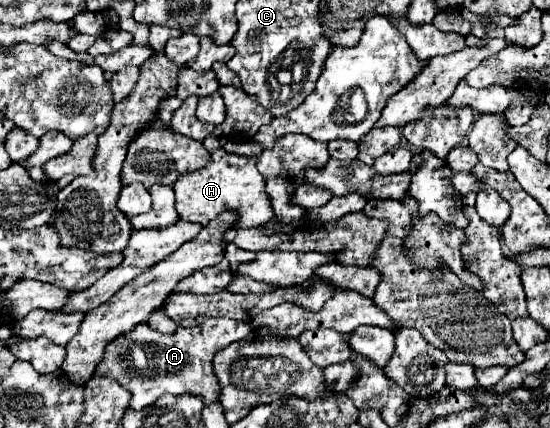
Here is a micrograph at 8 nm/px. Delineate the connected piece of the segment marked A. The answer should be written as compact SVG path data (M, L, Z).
M210 317L196 327L176 327L174 333L150 331L146 333L146 339L130 339L128 331L106 345L104 357L98 363L94 377L112 377L126 391L130 391L132 409L144 409L166 393L198 395L204 399L204 405L208 405L218 401L218 379L212 371L212 359L216 351L230 345L232 341L244 339L250 331L252 327L248 323L228 317Z

